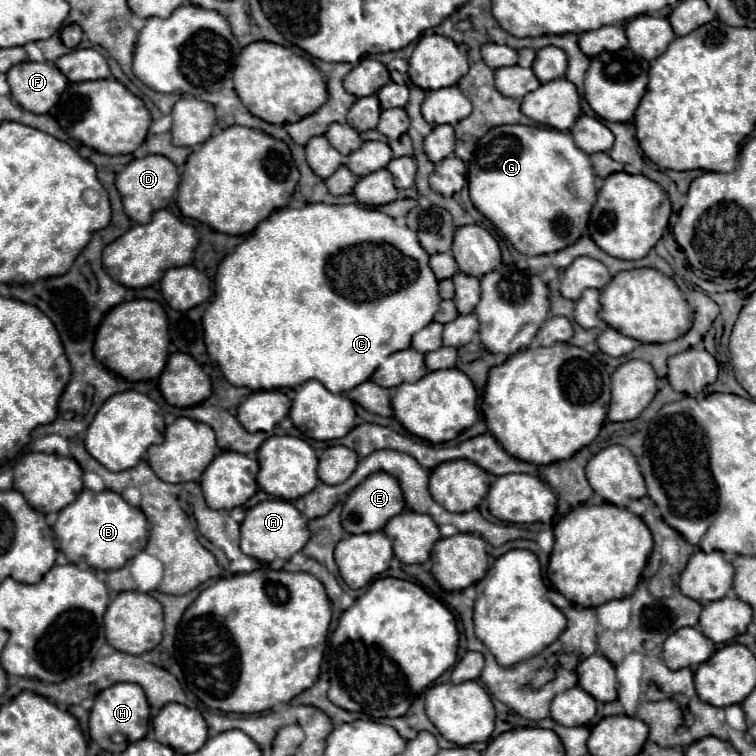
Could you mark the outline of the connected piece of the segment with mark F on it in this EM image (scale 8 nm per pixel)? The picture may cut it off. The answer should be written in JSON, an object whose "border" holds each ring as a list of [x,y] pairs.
{"border":[[[50,61],[14,65],[6,77],[12,99],[32,113],[48,113],[68,85],[64,73]]]}

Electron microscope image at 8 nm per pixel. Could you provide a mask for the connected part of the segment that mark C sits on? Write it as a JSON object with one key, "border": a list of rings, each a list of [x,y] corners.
{"border":[[[308,203],[300,209],[278,209],[268,219],[264,219],[256,231],[240,243],[232,255],[224,257],[218,265],[214,279],[214,301],[208,305],[202,327],[204,327],[204,343],[208,355],[214,363],[218,363],[224,377],[236,387],[248,387],[252,391],[260,389],[280,389],[280,387],[296,387],[304,381],[316,379],[332,393],[344,393],[354,389],[356,385],[368,381],[380,361],[384,357],[408,349],[412,335],[424,325],[428,325],[440,305],[438,295],[438,279],[434,277],[428,265],[428,253],[418,243],[416,233],[412,233],[406,225],[398,225],[390,215],[378,209],[364,209],[358,205],[326,205],[326,203]]]}

